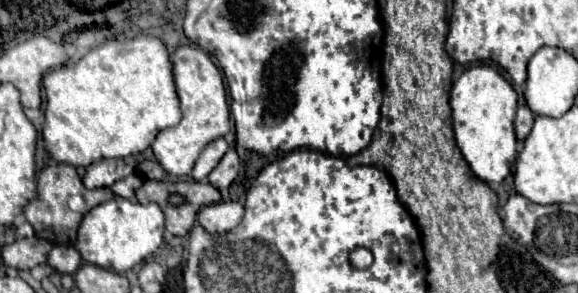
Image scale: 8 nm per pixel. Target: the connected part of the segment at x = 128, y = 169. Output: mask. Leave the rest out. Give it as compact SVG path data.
M136 157L106 159L86 168L86 176L82 178L84 186L94 188L110 187L114 182L130 175L136 168Z

